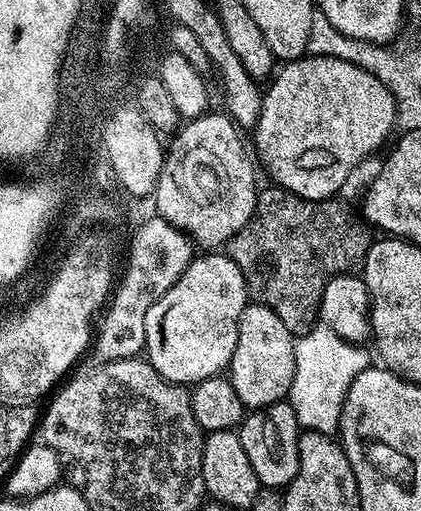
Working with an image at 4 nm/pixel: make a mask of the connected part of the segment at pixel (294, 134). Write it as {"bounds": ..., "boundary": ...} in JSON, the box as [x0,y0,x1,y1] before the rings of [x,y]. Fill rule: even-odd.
{"bounds":[252,55,398,201],"boundary":[[[303,55],[297,61],[285,62],[277,70],[276,76],[269,82],[270,90],[265,90],[262,113],[252,133],[258,153],[275,186],[309,201],[324,201],[341,194],[338,192],[353,175],[354,168],[369,153],[376,152],[389,139],[390,132],[395,132],[398,106],[388,87],[384,87],[376,75],[364,71],[359,65],[353,65],[341,55],[310,56]]]}

